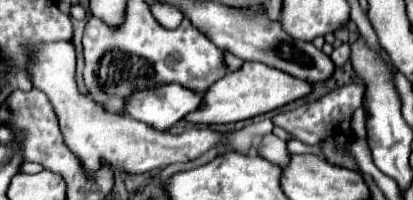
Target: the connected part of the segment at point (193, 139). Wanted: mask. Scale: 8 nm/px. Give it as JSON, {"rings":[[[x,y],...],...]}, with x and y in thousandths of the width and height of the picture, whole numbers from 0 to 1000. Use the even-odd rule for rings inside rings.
{"rings":[[[150,200],[150,210],[102,220],[77,270],[77,330],[73,330],[77,420],[82,440],[111,460],[111,480],[121,490],[136,580],[145,600],[155,720],[169,730],[179,780],[189,780],[199,820],[199,860],[208,880],[232,880],[252,830],[262,830],[271,860],[349,870],[383,840],[402,840],[407,820],[421,810],[475,800],[508,730],[542,710],[542,670],[518,650],[465,640],[436,680],[416,680],[407,660],[383,660],[344,610],[329,610],[315,580],[266,570],[247,550],[247,530],[237,530],[218,480],[189,460],[179,360],[184,360],[184,280],[174,210]]]}

